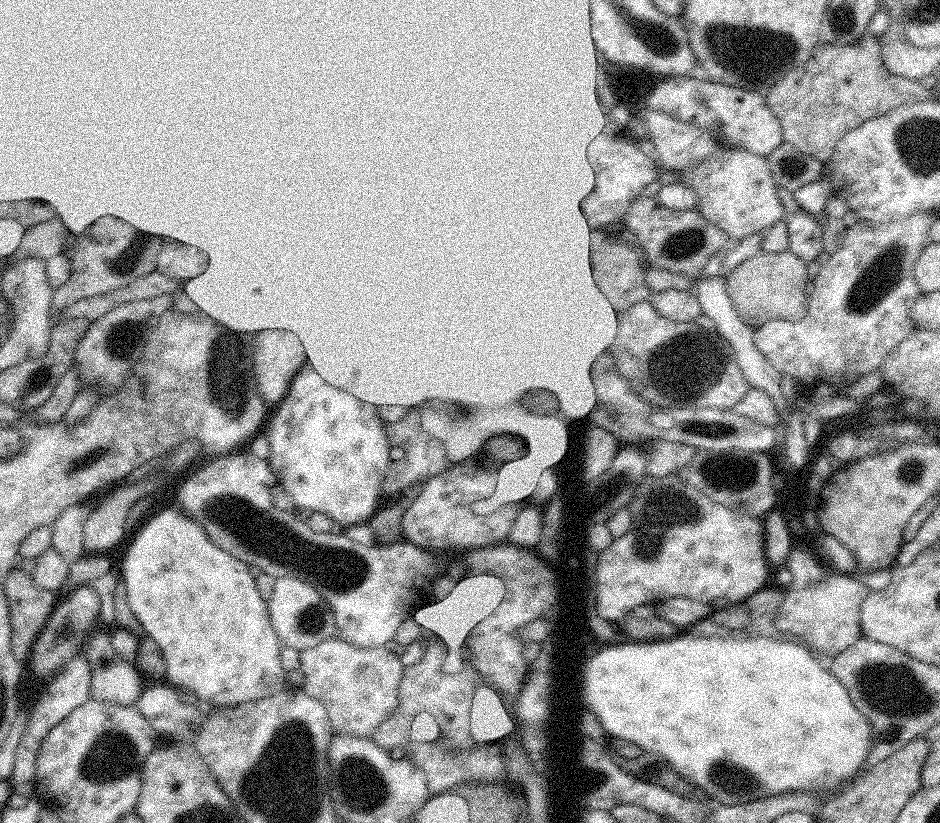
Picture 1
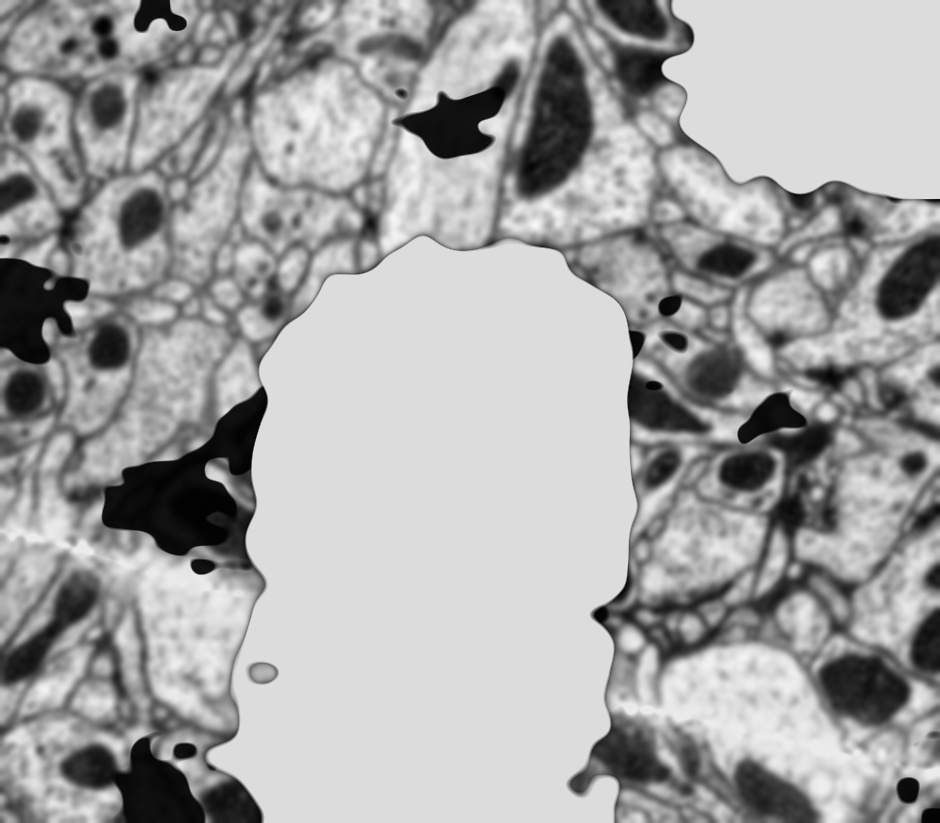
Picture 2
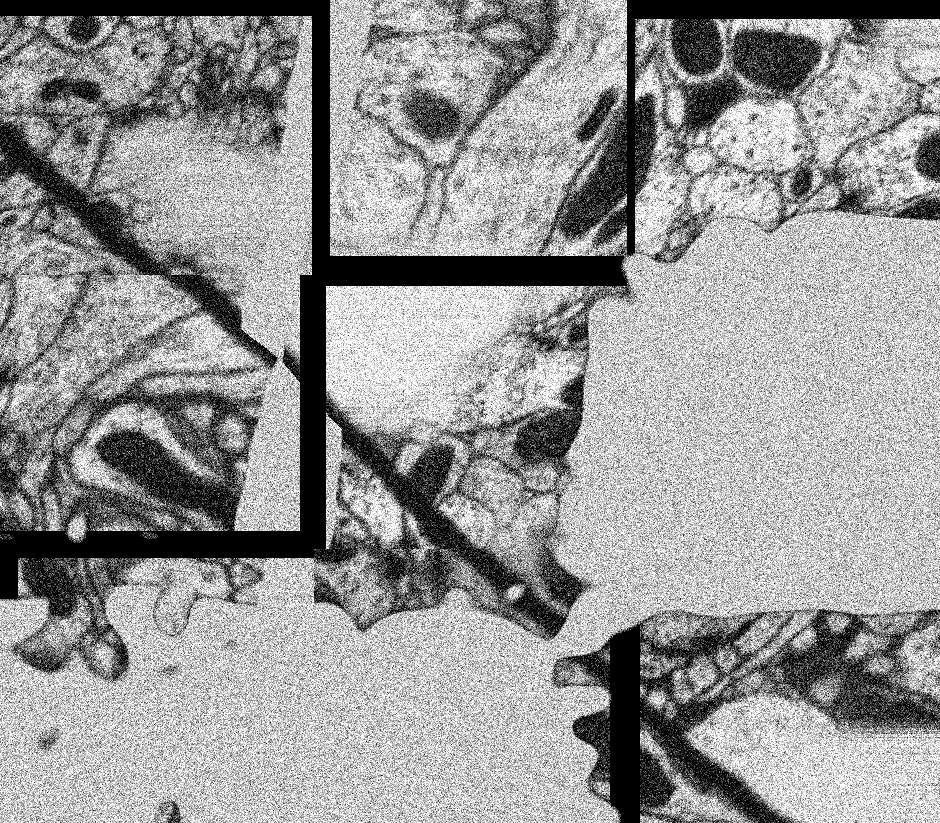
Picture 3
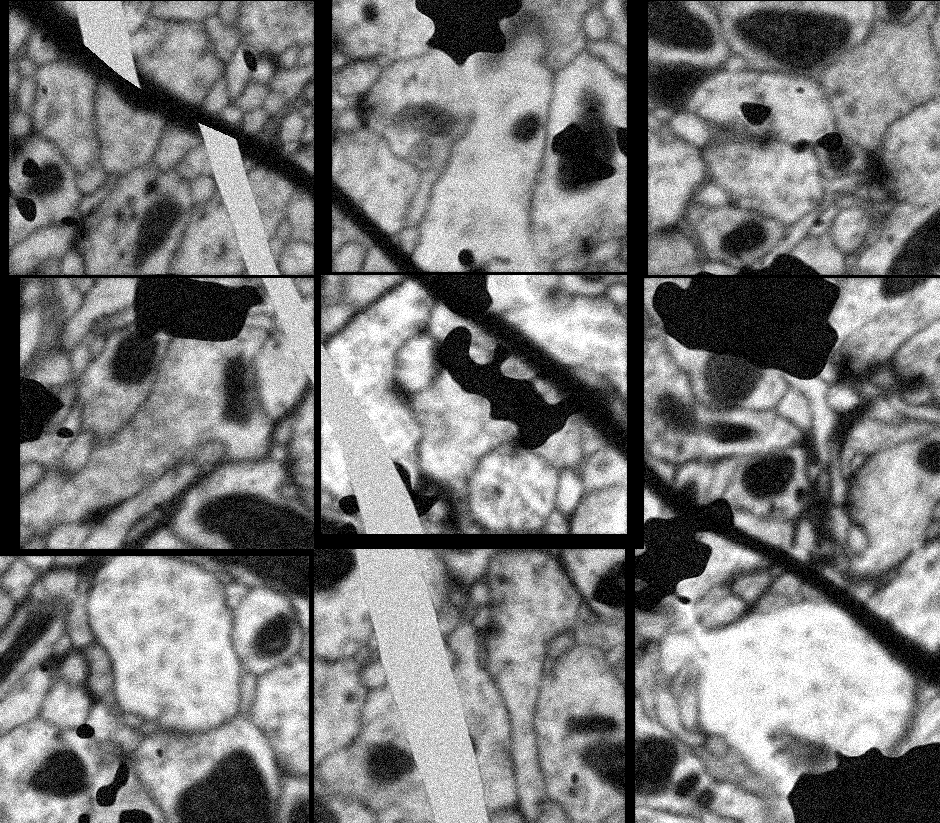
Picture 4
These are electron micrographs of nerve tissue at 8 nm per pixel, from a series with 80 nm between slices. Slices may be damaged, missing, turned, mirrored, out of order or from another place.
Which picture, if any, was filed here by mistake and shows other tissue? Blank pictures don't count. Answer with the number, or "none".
none

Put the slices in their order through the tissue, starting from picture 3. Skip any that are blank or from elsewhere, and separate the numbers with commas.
3, 2, 4, 1

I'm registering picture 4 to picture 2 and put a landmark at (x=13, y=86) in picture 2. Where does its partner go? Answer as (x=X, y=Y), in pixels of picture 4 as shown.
(x=44, y=64)

